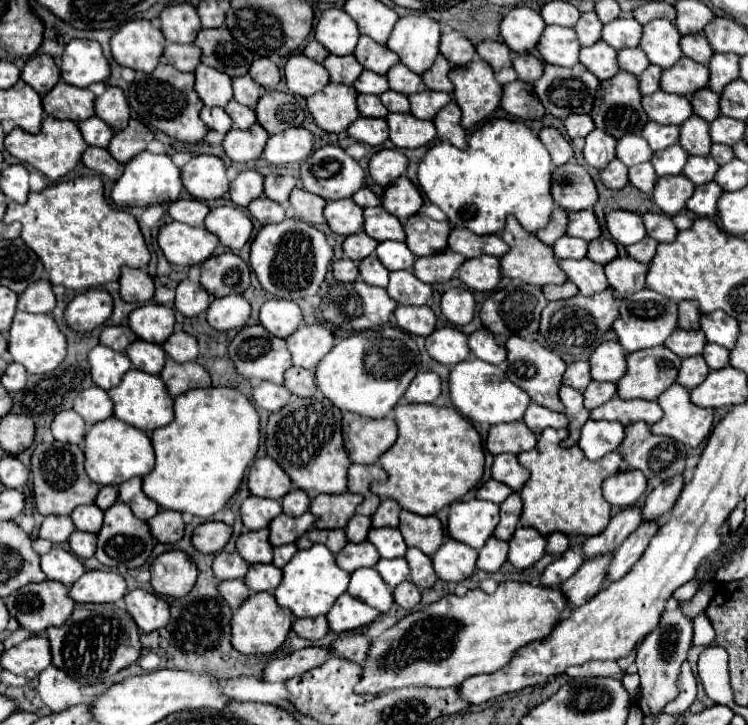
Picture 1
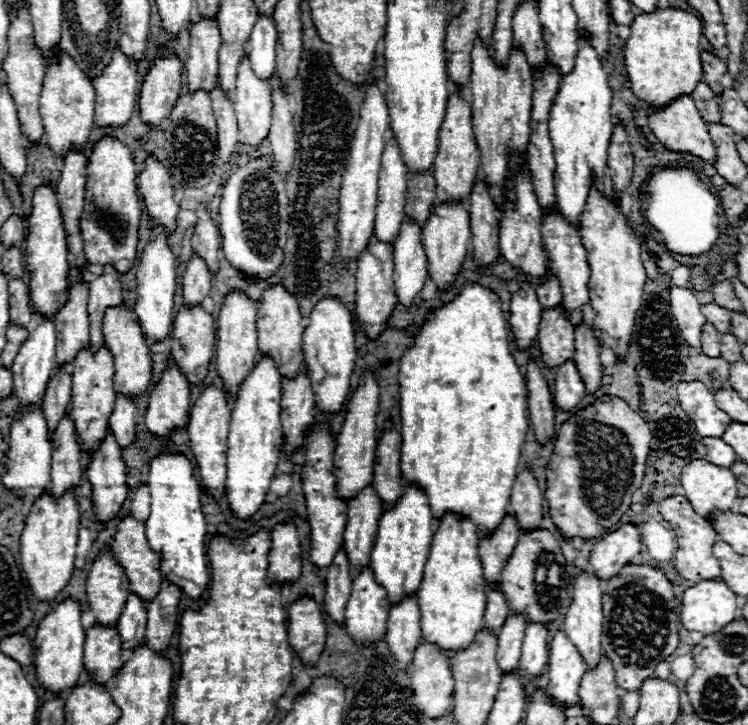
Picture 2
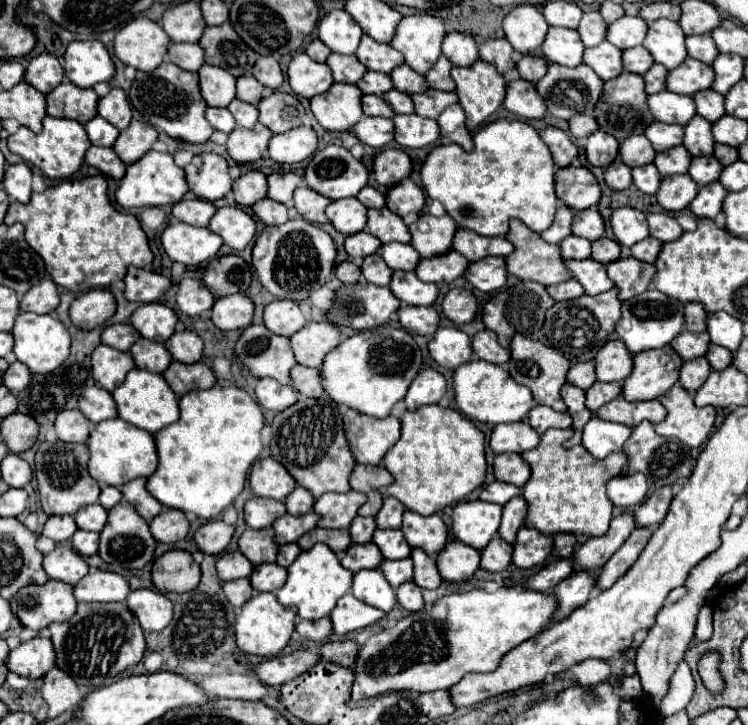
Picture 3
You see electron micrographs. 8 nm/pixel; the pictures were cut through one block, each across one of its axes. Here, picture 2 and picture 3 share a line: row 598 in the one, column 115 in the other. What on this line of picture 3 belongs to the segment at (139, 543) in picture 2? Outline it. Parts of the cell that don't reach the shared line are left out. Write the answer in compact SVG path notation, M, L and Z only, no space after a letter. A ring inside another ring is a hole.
M132 120L132 124L124 132L120 132L114 144L114 150L124 164L132 164L140 156L152 150L152 144L156 142L156 138L158 138L156 128L146 126L144 122Z

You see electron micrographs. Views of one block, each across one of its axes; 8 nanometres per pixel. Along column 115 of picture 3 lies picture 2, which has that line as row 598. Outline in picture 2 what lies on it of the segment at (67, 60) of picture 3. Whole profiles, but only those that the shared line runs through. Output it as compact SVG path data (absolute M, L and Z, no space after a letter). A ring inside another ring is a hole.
M72 598L54 606L38 624L34 644L34 666L38 682L58 694L68 686L74 686L82 674L82 654L84 654L84 630L80 624L80 604Z

